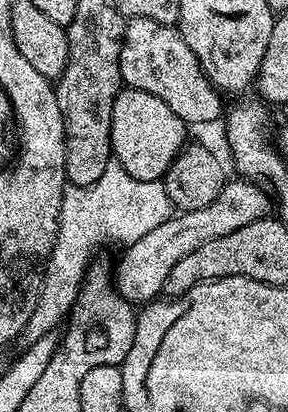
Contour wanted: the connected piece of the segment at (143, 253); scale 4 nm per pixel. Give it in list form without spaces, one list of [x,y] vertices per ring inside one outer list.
[[[241,176],[235,177],[235,179],[235,182],[233,179],[224,184],[220,196],[216,196],[216,200],[212,200],[212,204],[207,204],[205,208],[175,212],[168,220],[164,220],[164,224],[152,228],[152,232],[147,232],[145,236],[140,236],[140,240],[125,247],[124,253],[126,255],[119,260],[118,266],[116,262],[116,285],[118,293],[127,302],[149,304],[155,301],[162,294],[164,280],[168,280],[168,272],[172,272],[173,266],[178,261],[184,260],[184,256],[188,256],[188,252],[196,252],[196,248],[208,244],[208,240],[216,240],[219,236],[228,236],[228,232],[236,232],[236,228],[244,228],[244,224],[252,224],[271,213],[271,195],[259,183],[249,181]]]

